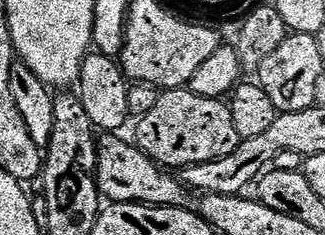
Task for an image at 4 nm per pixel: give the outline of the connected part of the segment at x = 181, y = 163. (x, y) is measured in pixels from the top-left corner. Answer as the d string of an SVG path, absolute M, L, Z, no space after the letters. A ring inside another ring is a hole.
M188 87L169 89L159 96L156 106L141 119L134 138L140 150L157 165L183 171L189 165L222 159L240 146L242 139L238 127L234 127L232 110L223 100L194 95Z

